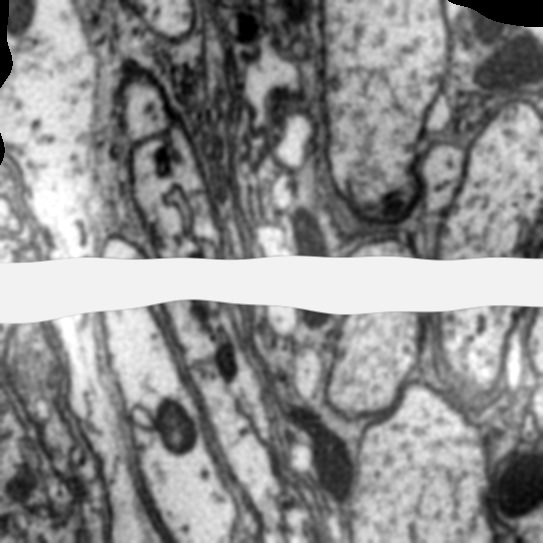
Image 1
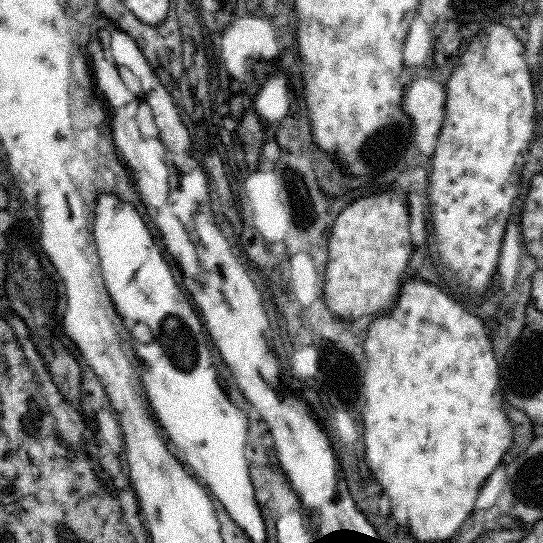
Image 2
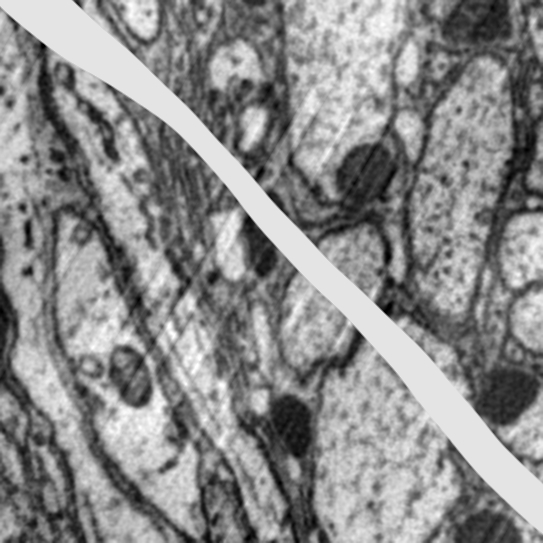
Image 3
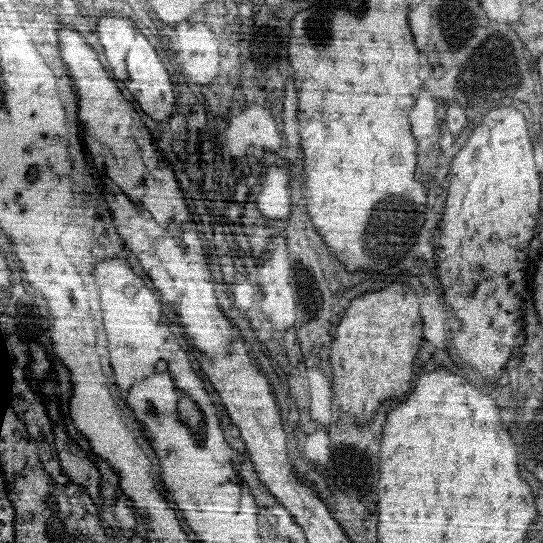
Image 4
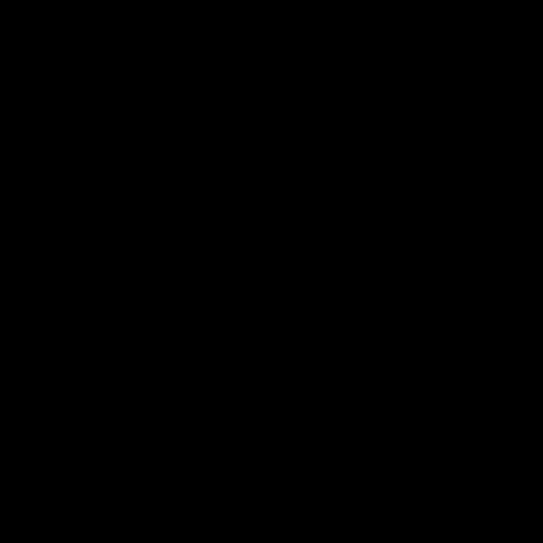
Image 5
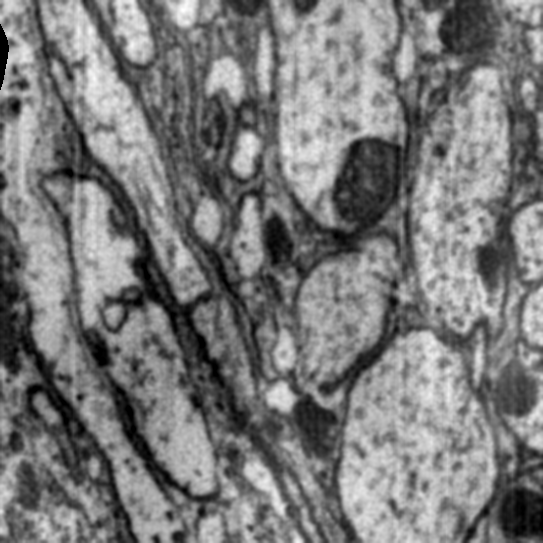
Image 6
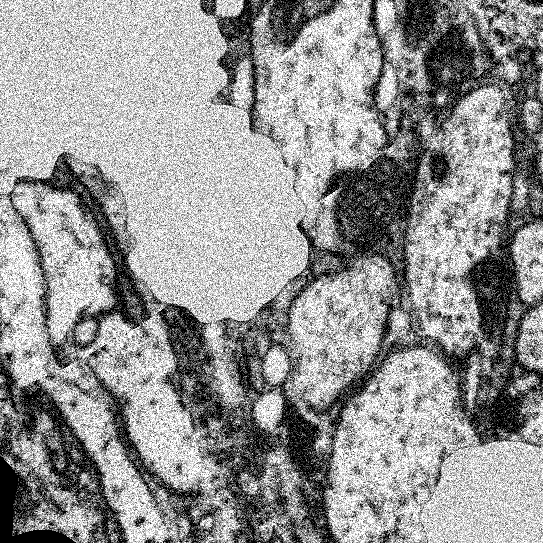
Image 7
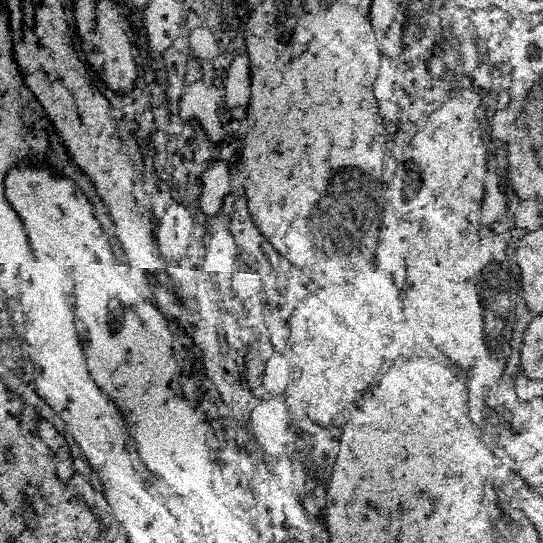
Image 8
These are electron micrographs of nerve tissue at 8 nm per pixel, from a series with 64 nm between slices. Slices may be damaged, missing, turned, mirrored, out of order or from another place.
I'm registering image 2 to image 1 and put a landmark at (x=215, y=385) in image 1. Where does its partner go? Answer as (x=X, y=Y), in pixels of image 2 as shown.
(x=215, y=298)

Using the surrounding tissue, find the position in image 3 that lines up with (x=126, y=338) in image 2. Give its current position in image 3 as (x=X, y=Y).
(x=74, y=377)

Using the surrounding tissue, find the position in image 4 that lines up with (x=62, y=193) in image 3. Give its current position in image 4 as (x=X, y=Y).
(x=104, y=253)

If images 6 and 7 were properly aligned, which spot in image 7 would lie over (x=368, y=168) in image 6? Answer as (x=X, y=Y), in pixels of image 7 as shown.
(x=368, y=181)

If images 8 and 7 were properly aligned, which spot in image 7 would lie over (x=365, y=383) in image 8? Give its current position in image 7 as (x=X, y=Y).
(x=361, y=377)

